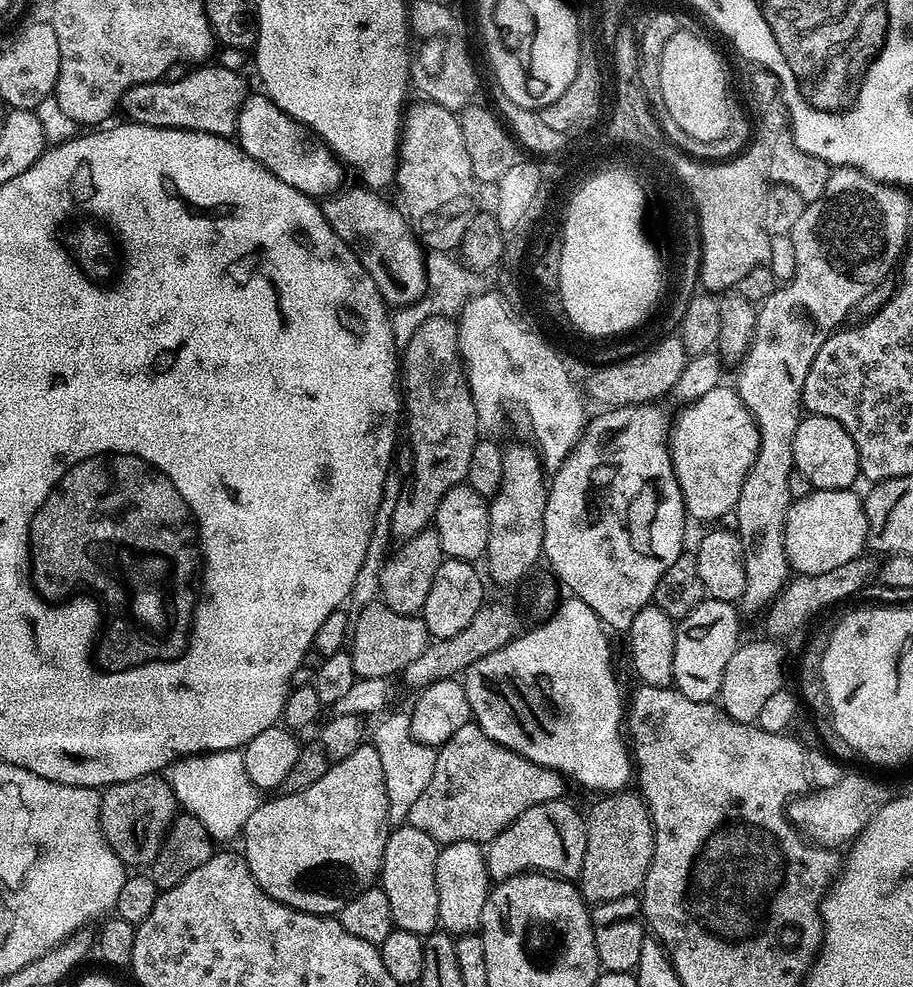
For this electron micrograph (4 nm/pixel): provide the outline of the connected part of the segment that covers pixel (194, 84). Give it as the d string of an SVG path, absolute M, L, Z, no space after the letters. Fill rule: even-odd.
M200 66L197 72L192 72L189 76L184 76L181 80L165 79L163 82L154 84L135 84L125 96L120 99L119 107L124 108L124 112L129 121L133 124L141 124L142 126L154 126L155 128L173 128L174 130L186 130L187 132L201 132L202 134L214 134L215 136L223 136L232 138L236 135L236 123L238 122L238 114L246 99L246 91L244 92L244 80L236 72L231 72L228 68L204 68L208 66Z

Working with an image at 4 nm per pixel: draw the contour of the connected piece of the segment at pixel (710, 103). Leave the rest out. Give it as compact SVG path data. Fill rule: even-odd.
M678 30L662 50L658 91L674 122L690 138L714 143L728 133L728 76L720 56L700 36Z

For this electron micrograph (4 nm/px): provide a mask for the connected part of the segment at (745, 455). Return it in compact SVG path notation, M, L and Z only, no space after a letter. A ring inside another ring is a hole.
M721 386L710 390L710 394L702 394L702 398L685 403L684 408L676 416L676 422L670 428L670 449L672 455L672 465L674 466L674 474L678 478L678 486L682 490L682 498L684 499L684 511L689 517L692 516L696 520L716 520L712 522L720 522L724 515L731 513L738 502L738 494L742 494L742 482L746 478L746 474L750 470L750 466L754 466L756 455L758 454L758 446L760 445L760 435L756 429L754 418L750 414L750 410L746 410L746 406L740 401L740 396L736 393L735 387Z

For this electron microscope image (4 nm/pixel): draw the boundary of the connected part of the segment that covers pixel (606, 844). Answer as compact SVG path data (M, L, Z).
M621 790L611 794L604 794L592 808L592 813L587 813L586 823L586 858L582 858L582 870L578 877L580 895L589 905L605 904L623 896L639 893L644 886L644 879L652 861L654 850L654 830L652 829L652 816L648 807L644 805L644 797L636 790Z

